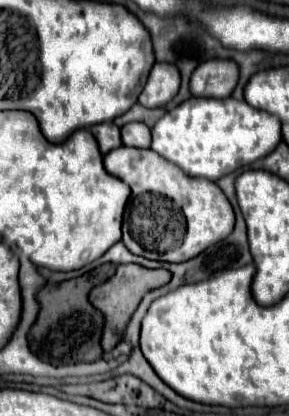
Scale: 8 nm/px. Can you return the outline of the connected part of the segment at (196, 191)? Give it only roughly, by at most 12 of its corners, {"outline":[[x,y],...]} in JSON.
{"outline":[[119,146],[109,174],[133,196],[175,200],[187,218],[185,262],[233,232],[235,212],[211,180],[187,176],[157,152]]}

